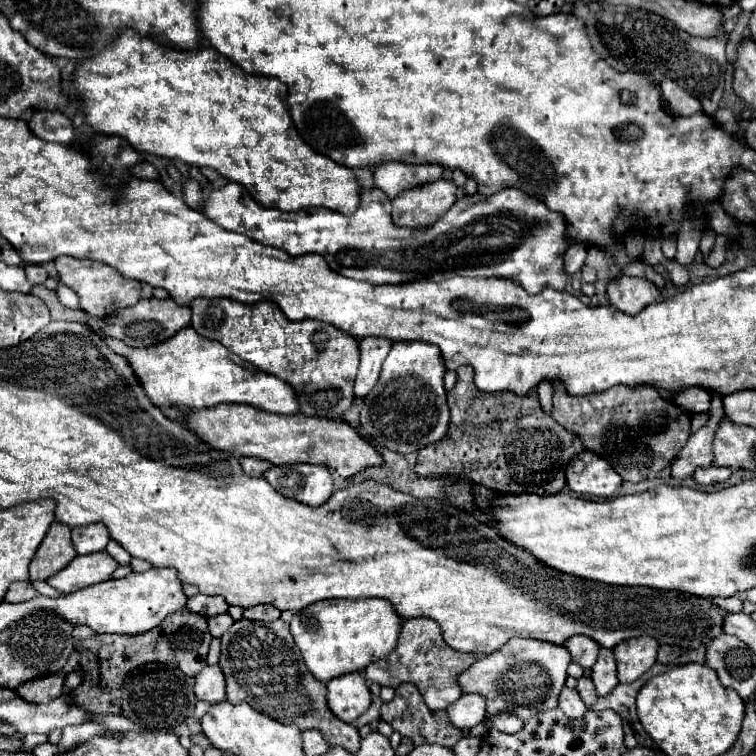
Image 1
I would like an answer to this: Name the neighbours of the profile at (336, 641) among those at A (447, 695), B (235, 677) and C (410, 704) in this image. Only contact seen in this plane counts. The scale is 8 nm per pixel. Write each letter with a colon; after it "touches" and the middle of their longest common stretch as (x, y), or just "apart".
A: touches (389, 652)
B: touches (302, 657)
C: apart

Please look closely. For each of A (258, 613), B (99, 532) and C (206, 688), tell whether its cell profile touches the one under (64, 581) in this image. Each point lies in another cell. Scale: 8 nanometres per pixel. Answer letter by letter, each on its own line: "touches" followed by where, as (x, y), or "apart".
A: apart
B: touches (91, 552)
C: apart

